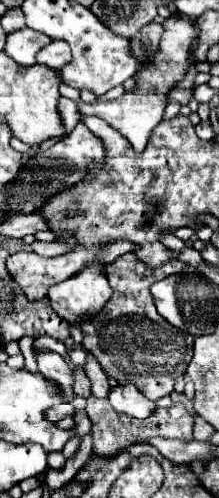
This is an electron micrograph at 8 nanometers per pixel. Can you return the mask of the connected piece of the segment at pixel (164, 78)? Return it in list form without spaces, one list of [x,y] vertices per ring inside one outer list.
[[[171,16],[165,24],[165,32],[161,36],[159,42],[159,54],[155,56],[153,62],[145,64],[139,68],[139,72],[135,74],[137,78],[137,90],[133,94],[123,94],[115,100],[103,102],[97,100],[93,104],[85,104],[79,102],[79,112],[85,116],[99,116],[103,120],[107,120],[115,130],[119,130],[135,150],[143,150],[153,128],[161,122],[163,118],[163,110],[167,104],[167,92],[175,86],[175,82],[179,82],[187,68],[193,64],[193,60],[189,58],[189,48],[197,38],[197,32],[193,30],[193,26],[189,24],[189,16]]]

